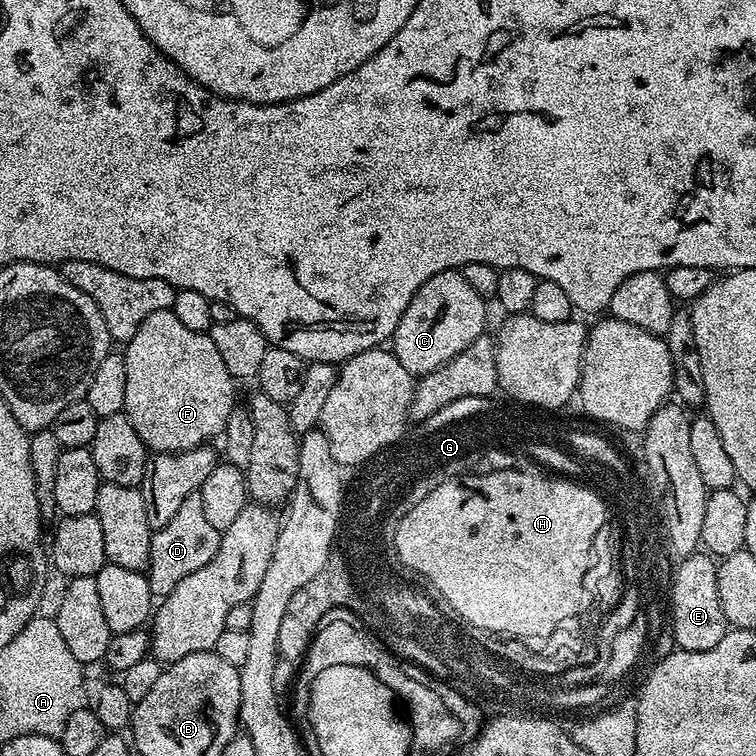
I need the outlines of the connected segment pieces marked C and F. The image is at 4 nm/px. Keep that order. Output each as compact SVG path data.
M463 271L434 274L434 278L422 282L418 294L410 298L410 306L406 306L406 314L402 314L392 335L391 351L414 378L430 374L438 370L438 366L462 355L477 338L485 335L488 312L484 308L487 308L485 300L466 282Z
M158 310L158 314L150 314L150 318L146 318L146 322L142 322L142 326L138 326L138 334L134 334L134 338L127 340L125 348L128 349L123 349L122 352L126 362L126 402L123 413L130 418L130 426L134 426L134 430L138 430L138 438L142 438L149 453L185 452L191 448L199 448L201 444L215 441L215 436L217 439L223 433L226 418L230 418L230 414L238 407L238 400L236 400L238 384L233 380L230 370L226 370L226 365L222 363L222 357L218 354L218 346L214 346L208 332L190 330L170 310Z

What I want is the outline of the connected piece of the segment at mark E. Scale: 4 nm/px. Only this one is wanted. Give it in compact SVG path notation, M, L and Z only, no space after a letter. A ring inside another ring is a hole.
M697 550L692 555L685 557L675 565L670 587L672 594L672 627L670 633L675 640L676 648L685 648L691 652L710 650L710 646L718 646L722 638L730 630L730 625L722 614L722 602L718 598L718 574L716 573L717 561L713 557Z

